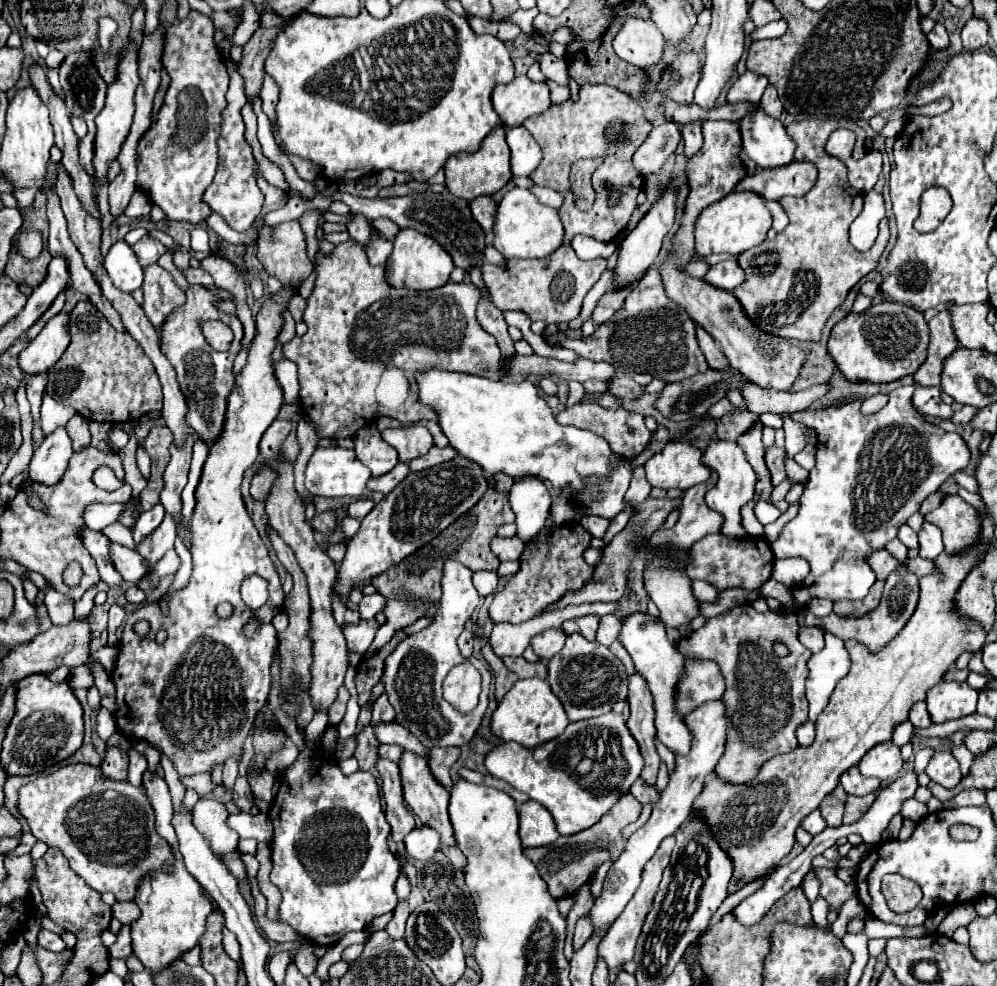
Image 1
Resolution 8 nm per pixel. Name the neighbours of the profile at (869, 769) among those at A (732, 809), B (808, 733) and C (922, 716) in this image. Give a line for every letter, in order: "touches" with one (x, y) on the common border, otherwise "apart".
A: touches (870, 748)
B: apart
C: apart

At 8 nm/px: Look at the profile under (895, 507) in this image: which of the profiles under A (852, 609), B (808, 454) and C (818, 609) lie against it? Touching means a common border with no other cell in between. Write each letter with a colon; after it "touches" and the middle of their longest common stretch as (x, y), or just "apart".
A: touches (868, 591)
B: touches (814, 461)
C: touches (818, 597)

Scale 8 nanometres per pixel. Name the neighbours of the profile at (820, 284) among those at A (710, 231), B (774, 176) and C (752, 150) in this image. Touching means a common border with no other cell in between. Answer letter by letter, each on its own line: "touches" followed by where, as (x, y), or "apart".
A: touches (752, 247)
B: touches (814, 183)
C: touches (792, 140)

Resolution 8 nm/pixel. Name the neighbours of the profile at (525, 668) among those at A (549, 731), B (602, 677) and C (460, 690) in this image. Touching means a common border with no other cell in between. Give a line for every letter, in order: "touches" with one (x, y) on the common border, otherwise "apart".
A: touches (532, 677)
B: touches (546, 671)
C: apart

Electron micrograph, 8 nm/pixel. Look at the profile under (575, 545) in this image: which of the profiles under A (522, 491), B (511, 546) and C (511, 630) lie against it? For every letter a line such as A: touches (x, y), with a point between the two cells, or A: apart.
A: touches (540, 533)
B: touches (521, 552)
C: touches (520, 622)

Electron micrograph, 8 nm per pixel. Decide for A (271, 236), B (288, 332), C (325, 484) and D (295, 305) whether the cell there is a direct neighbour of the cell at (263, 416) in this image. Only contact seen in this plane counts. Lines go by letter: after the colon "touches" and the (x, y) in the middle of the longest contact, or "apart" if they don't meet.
A: touches (290, 286)
B: touches (281, 324)
C: apart
D: touches (288, 299)

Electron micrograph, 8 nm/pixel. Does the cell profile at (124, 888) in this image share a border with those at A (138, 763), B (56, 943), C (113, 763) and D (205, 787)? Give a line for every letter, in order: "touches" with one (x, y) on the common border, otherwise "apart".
A: touches (132, 783)
B: apart
C: touches (110, 778)
D: apart

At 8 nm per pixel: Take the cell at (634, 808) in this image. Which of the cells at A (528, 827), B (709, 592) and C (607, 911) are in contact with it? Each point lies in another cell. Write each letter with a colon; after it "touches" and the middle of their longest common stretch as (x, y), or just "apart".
A: touches (540, 846)
B: apart
C: touches (622, 851)

